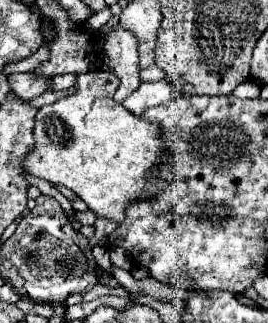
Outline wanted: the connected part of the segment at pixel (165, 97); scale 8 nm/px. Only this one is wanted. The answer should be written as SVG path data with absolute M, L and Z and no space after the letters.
M144 81L134 91L134 95L130 95L130 97L126 97L126 101L122 101L122 105L134 115L142 115L146 109L160 105L160 103L168 103L170 99L174 99L174 89L170 83Z

